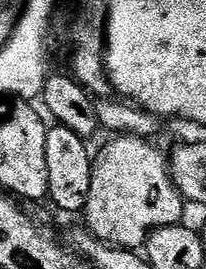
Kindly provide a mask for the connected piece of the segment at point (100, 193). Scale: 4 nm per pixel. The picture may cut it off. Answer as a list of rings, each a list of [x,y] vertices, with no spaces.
[[[115,135],[92,156],[92,186],[84,209],[85,227],[115,248],[138,250],[151,232],[183,223],[184,197],[170,177],[167,153],[149,139]]]

